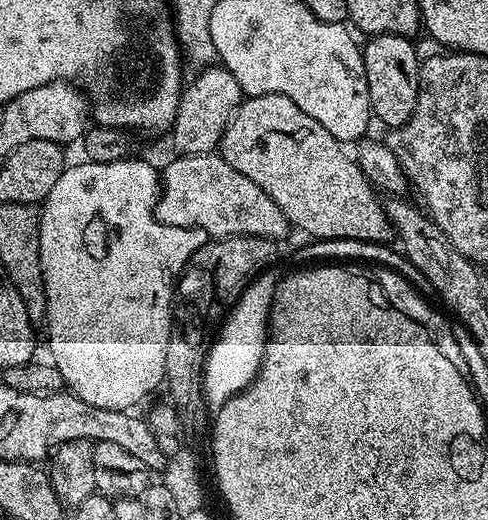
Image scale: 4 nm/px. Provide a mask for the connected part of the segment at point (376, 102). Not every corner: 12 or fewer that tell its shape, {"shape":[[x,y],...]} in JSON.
{"shape":[[410,37],[361,46],[370,112],[386,124],[416,111],[420,56]]}

